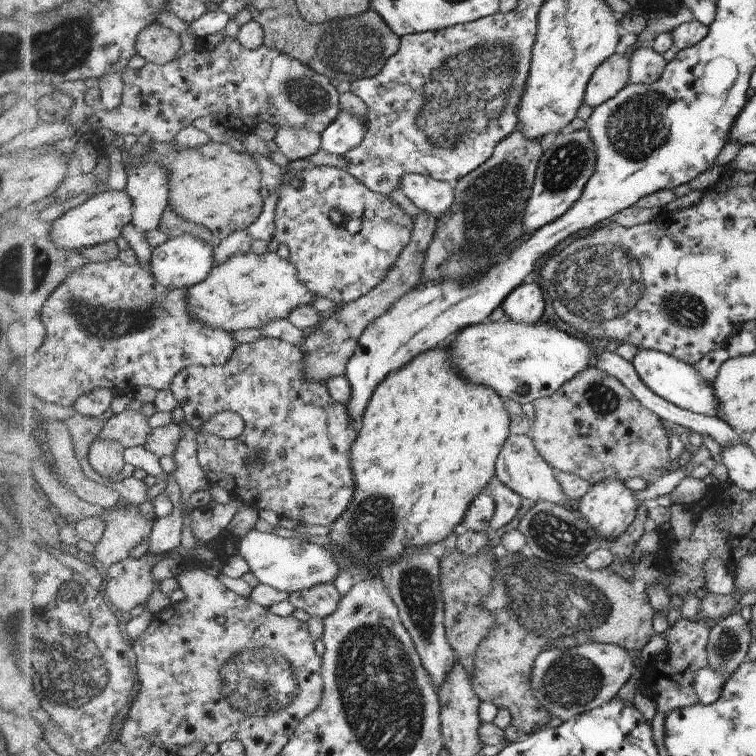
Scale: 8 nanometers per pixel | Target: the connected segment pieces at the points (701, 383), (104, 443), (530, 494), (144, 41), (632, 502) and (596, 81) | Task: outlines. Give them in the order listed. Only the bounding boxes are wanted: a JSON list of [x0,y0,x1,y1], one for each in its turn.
[[631,349,719,417],[89,438,126,485],[496,432,570,503],[138,22,183,64],[574,479,640,542],[586,53,632,108]]

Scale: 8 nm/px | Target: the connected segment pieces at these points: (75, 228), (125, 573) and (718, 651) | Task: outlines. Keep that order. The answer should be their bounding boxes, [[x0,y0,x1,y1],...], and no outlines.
[[45,189,134,251],[103,552,167,612],[706,612,751,676]]

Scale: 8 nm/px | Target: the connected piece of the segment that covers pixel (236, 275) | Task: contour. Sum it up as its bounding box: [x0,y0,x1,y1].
[189,252,317,332]

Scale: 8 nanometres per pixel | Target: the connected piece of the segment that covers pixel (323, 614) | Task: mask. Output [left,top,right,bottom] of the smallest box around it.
[287,582,341,619]

